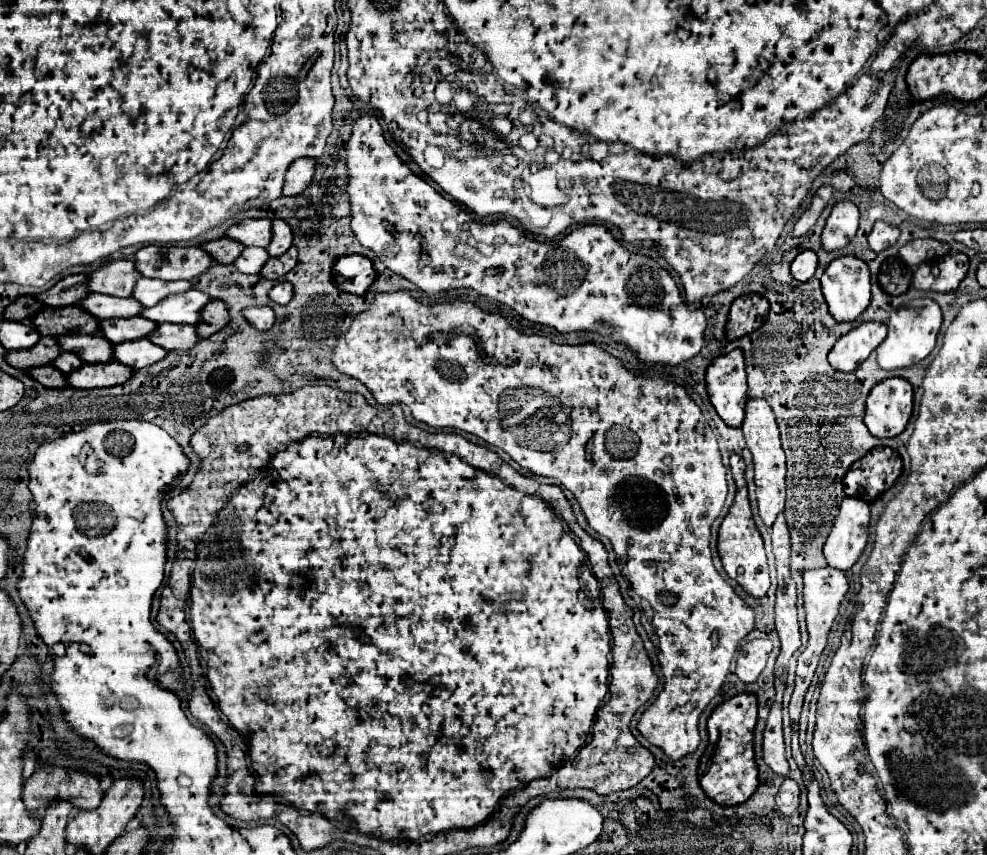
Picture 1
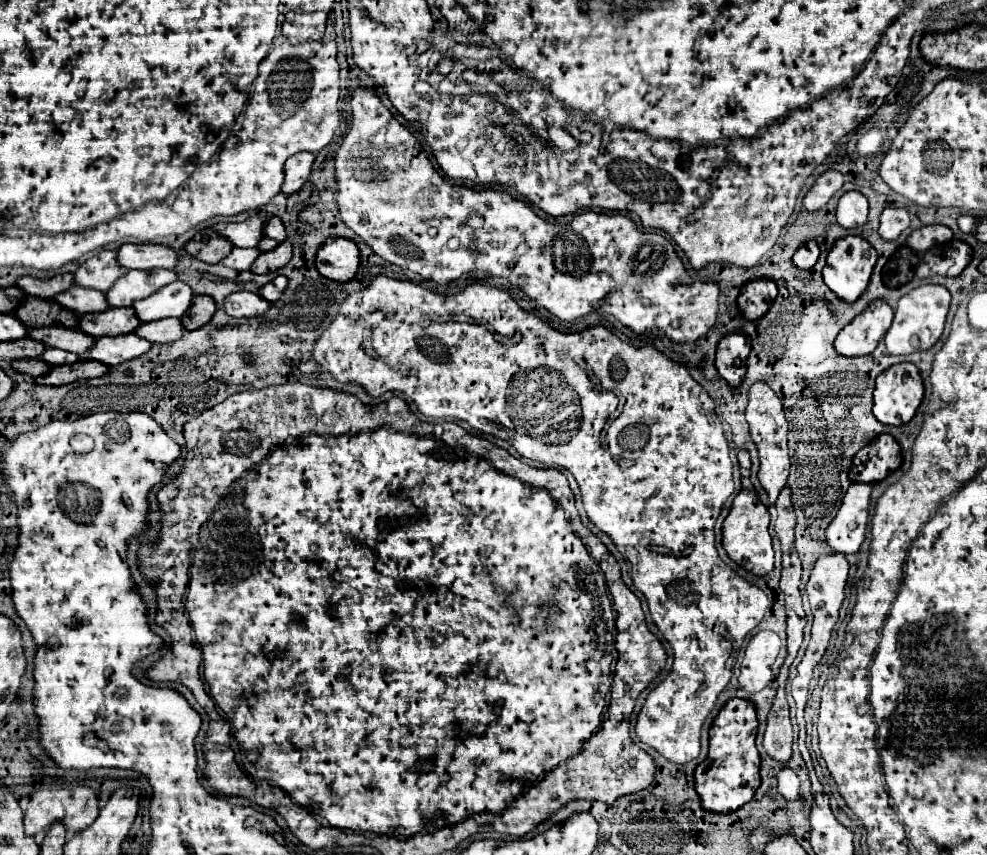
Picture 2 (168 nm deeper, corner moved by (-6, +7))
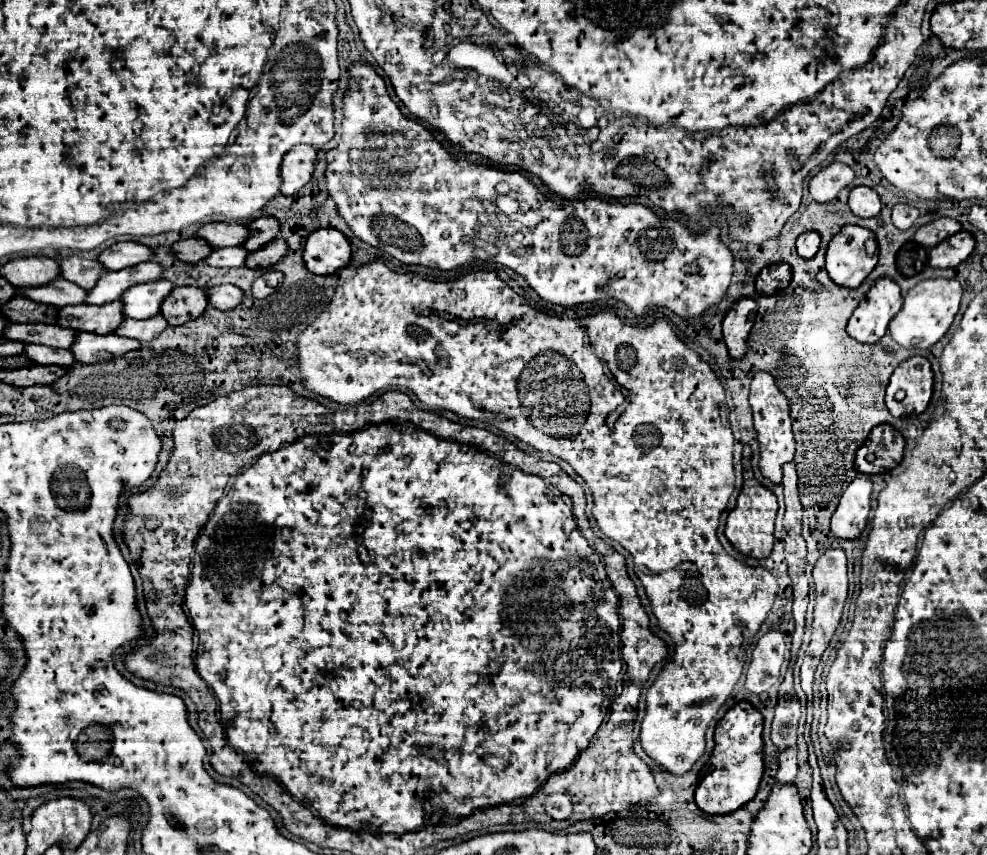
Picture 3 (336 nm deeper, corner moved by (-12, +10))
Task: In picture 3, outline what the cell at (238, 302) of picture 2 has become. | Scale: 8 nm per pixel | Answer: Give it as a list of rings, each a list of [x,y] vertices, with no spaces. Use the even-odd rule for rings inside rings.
[[[214,285],[210,289],[204,291],[208,297],[208,303],[220,311],[228,311],[234,309],[242,299],[244,299],[244,291],[240,291],[234,285]]]

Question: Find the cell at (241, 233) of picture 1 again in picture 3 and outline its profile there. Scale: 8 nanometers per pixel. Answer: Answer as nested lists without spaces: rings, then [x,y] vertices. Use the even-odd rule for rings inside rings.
[[[206,223],[198,229],[196,237],[212,247],[232,247],[246,241],[248,227],[244,223]]]

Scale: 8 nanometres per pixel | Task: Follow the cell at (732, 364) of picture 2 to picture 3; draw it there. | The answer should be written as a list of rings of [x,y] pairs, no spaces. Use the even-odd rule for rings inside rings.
[[[742,297],[740,301],[736,301],[724,321],[722,321],[722,329],[724,329],[724,341],[728,345],[728,351],[730,351],[730,357],[734,359],[740,359],[744,355],[744,349],[746,349],[746,339],[748,339],[748,333],[754,325],[754,317],[756,317],[756,301],[750,299],[750,297]]]

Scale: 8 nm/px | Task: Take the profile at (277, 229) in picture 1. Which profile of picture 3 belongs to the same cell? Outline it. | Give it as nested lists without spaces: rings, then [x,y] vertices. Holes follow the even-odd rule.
[[[260,217],[248,223],[250,237],[244,241],[246,251],[256,251],[280,235],[280,225],[274,217]]]

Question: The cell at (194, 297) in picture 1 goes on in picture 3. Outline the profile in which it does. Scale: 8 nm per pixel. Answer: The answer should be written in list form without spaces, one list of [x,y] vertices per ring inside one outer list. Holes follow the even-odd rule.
[[[150,281],[142,285],[132,285],[132,289],[126,289],[120,297],[122,301],[122,313],[130,319],[148,319],[160,313],[160,301],[168,297],[172,291],[170,281]]]

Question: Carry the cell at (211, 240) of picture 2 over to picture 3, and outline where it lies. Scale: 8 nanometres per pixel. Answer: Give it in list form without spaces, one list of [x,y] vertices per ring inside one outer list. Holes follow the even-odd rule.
[[[198,237],[182,239],[182,241],[176,241],[172,245],[174,257],[184,261],[184,263],[198,263],[198,261],[202,261],[210,253],[210,249],[212,247],[206,241],[200,241]]]

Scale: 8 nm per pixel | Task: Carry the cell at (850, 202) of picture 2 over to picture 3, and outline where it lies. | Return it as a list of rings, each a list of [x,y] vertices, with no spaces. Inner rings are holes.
[[[860,185],[860,187],[854,187],[850,191],[850,199],[848,199],[848,205],[852,209],[854,215],[858,217],[876,217],[882,209],[882,203],[880,203],[880,197],[874,189],[866,187],[866,185]]]

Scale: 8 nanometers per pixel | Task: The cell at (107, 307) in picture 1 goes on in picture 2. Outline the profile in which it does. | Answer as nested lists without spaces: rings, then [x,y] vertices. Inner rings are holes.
[[[74,286],[74,288],[62,292],[62,296],[56,296],[56,298],[60,300],[62,306],[74,308],[74,312],[78,312],[78,314],[104,312],[106,308],[110,308],[104,292],[82,288],[82,286]]]

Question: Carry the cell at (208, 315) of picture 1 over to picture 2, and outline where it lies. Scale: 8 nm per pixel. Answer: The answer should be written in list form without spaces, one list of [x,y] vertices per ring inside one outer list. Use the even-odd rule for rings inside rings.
[[[196,296],[194,308],[190,308],[190,312],[182,318],[182,322],[186,324],[188,330],[198,330],[204,324],[208,324],[208,320],[212,320],[214,312],[216,312],[216,302],[212,296]]]

